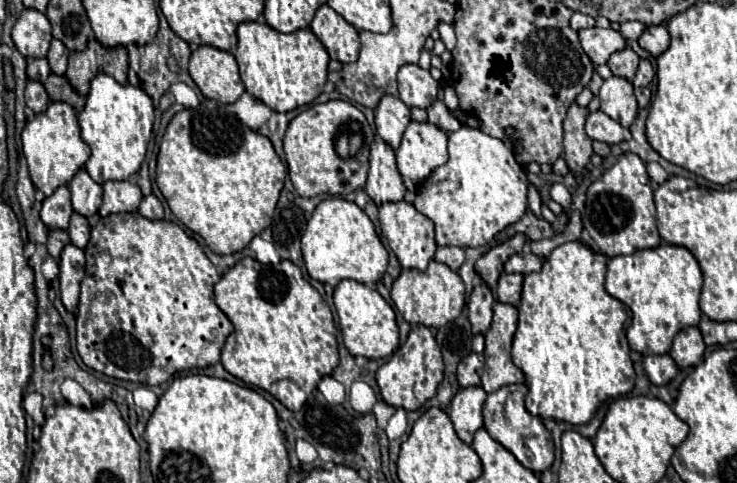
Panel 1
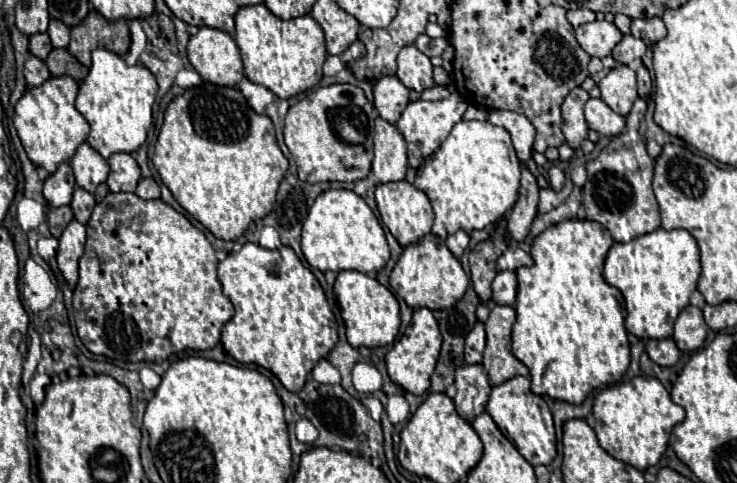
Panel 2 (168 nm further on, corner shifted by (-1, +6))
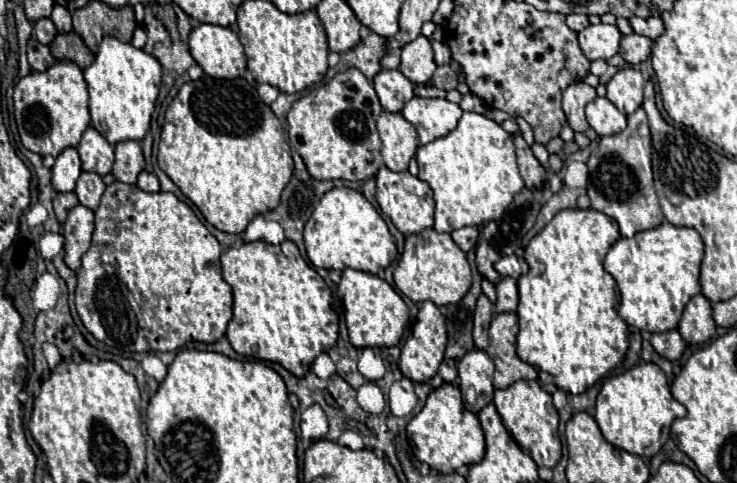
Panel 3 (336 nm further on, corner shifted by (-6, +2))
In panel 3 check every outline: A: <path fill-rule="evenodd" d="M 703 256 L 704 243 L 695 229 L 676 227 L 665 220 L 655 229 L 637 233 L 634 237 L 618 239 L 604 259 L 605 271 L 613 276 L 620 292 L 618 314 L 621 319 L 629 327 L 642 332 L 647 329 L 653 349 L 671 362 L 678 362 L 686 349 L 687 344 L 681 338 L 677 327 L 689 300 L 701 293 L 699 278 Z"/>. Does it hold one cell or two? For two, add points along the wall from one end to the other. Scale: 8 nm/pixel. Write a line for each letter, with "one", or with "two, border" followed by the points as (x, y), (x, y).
A: two, border (676, 330), (673, 328), (649, 335)

